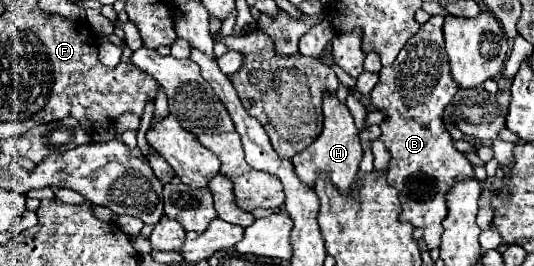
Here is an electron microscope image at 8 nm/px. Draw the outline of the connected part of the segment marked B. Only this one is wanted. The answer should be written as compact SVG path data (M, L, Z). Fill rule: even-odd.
M430 16L430 20L422 24L420 30L404 44L396 62L380 70L380 80L370 92L370 104L374 106L374 110L386 114L386 120L380 122L380 130L382 130L380 140L392 154L386 180L400 194L400 206L402 206L400 222L408 222L416 228L422 228L424 242L430 250L440 246L442 220L446 218L446 192L456 182L476 178L474 166L468 162L464 154L460 154L454 148L454 140L442 122L442 110L452 100L452 94L456 94L456 82L452 82L452 76L448 74L448 56L444 54L442 22L444 22L444 16Z

